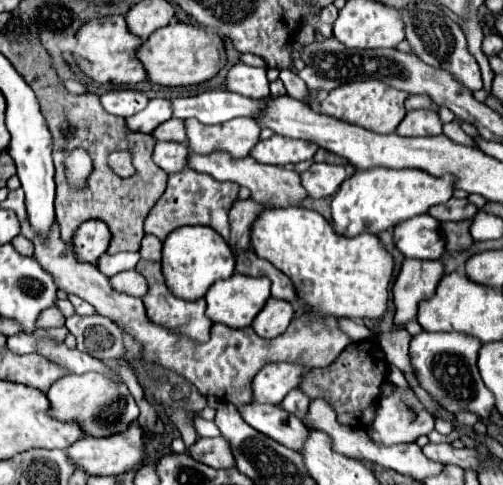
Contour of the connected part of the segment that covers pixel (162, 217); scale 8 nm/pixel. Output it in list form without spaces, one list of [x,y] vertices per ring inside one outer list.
[[[191,168],[171,174],[167,180],[167,190],[161,194],[153,210],[149,212],[145,220],[145,232],[157,236],[159,240],[165,240],[173,230],[181,226],[209,226],[215,232],[219,232],[225,240],[229,240],[229,210],[233,202],[237,200],[239,186],[233,182],[217,182],[211,176],[205,176],[201,172],[195,172]]]

